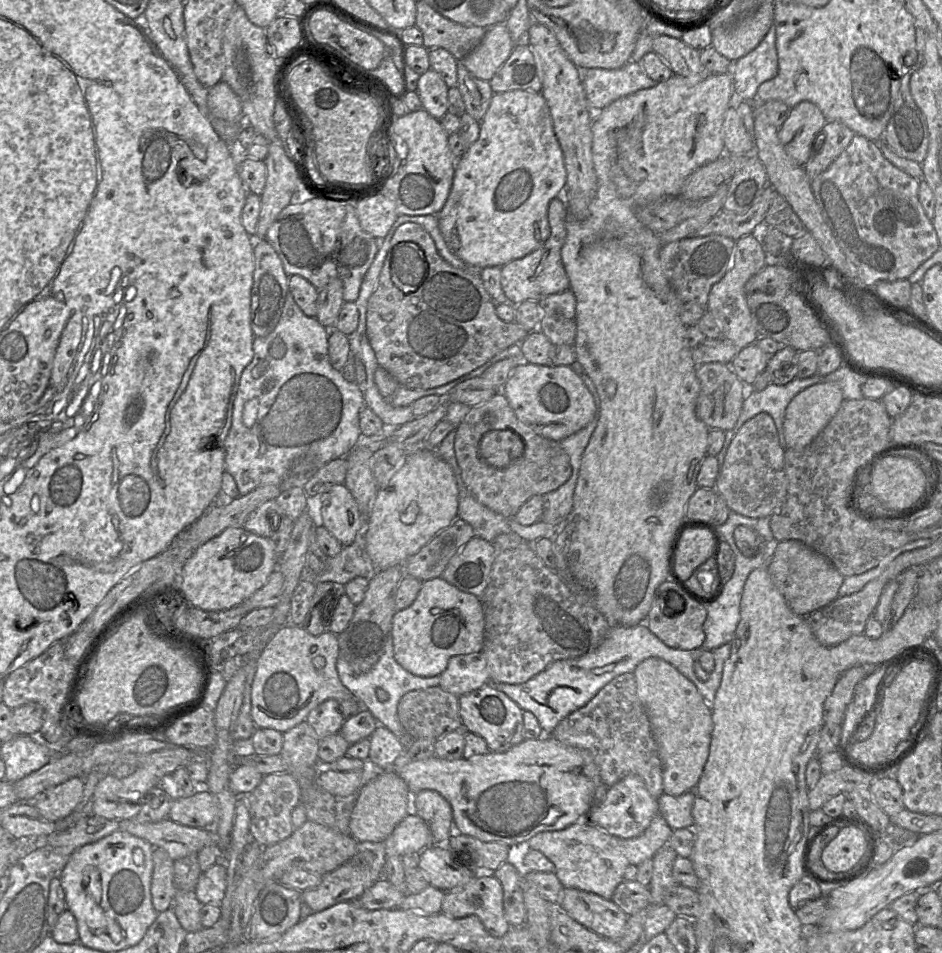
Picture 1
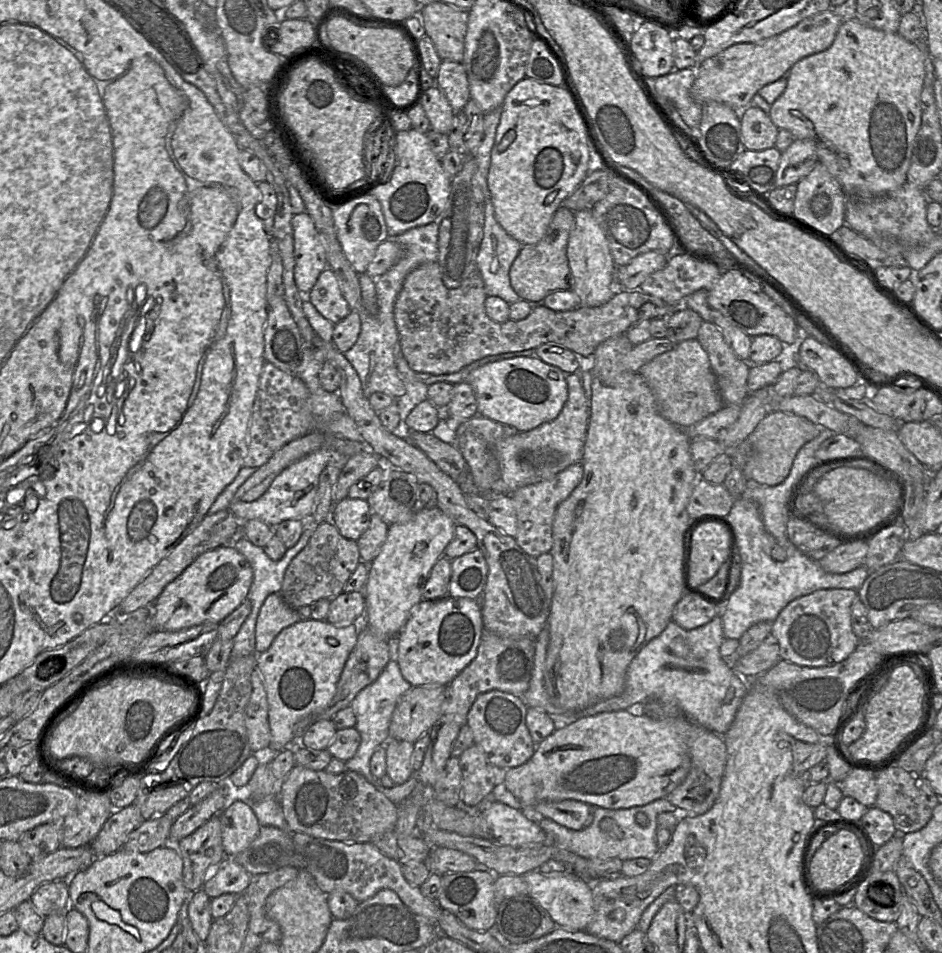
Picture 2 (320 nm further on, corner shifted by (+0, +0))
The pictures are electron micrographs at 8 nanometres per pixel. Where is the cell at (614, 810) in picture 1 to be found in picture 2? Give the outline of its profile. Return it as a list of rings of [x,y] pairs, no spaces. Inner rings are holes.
[[[561,800],[539,802],[534,810],[562,826],[581,830],[592,823],[593,807],[575,800]]]

